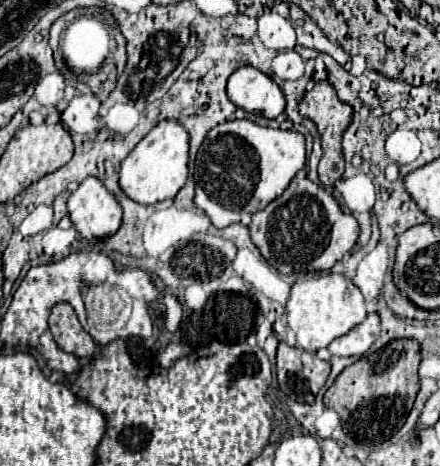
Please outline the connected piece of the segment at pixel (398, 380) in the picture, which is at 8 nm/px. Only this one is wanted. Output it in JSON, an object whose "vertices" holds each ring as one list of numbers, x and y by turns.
{"vertices":[[395,340,383,350,347,366,325,392,323,402,339,414,343,432,355,442,363,446,381,444,399,432,413,408,419,390,419,362,421,354,417,340]]}

